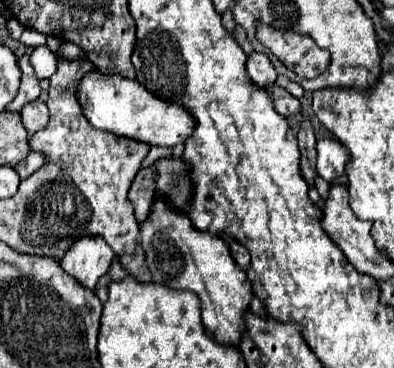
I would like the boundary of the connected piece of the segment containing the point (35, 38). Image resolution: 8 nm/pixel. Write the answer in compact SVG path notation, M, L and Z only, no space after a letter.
M25 28L24 32L22 33L19 41L26 46L36 48L39 45L46 44L46 35L34 30Z

